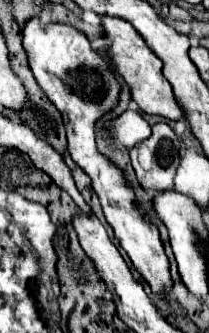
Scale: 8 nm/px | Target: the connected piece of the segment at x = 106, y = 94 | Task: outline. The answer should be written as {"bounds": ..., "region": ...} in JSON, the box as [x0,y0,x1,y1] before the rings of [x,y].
{"bounds":[22,16,174,300],"region":[[[38,16],[30,18],[22,28],[22,46],[28,54],[30,70],[34,72],[38,86],[48,96],[48,100],[60,110],[64,118],[68,132],[68,152],[72,160],[92,178],[104,216],[108,224],[114,228],[114,236],[120,240],[122,248],[130,256],[140,276],[150,284],[152,292],[158,294],[162,300],[166,300],[174,284],[170,278],[170,264],[164,246],[160,242],[158,228],[146,222],[140,210],[136,208],[134,192],[130,184],[122,178],[120,170],[112,162],[102,158],[96,150],[94,122],[102,118],[106,112],[110,112],[112,106],[118,102],[118,92],[120,92],[118,76],[110,72],[112,70],[110,62],[106,62],[90,48],[90,42],[82,32],[64,24],[54,24],[54,22],[44,24]]]}

